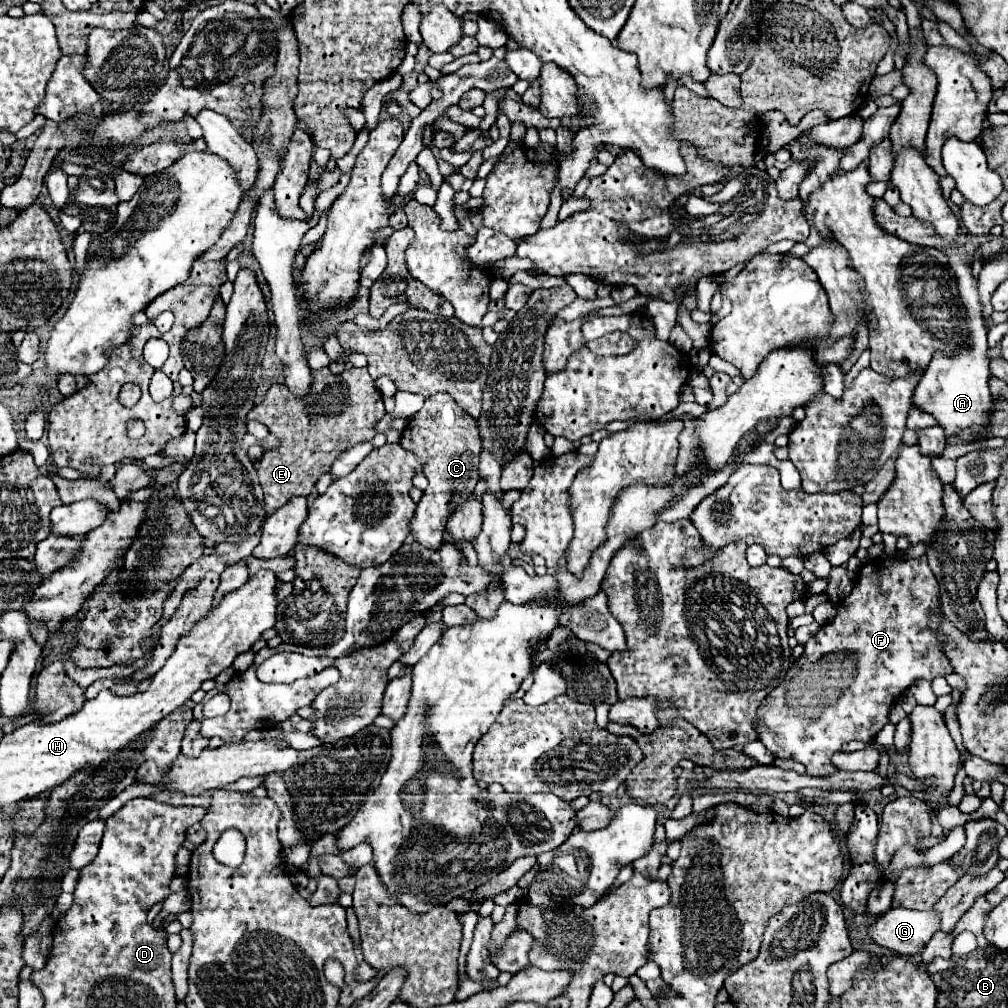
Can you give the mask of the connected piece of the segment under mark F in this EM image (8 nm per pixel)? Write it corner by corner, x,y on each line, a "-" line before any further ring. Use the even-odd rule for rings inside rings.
919,557
919,559
881,559
879,563
865,563
859,571
859,581
857,585
853,587
851,595
845,597
843,601
851,601
851,603
841,603
843,607
837,609
837,615
833,617
831,623
823,625
807,643
805,643
805,651
803,655
793,663
793,667
787,671
787,677
785,681
771,691
771,695
767,695
767,701
759,707
759,713
757,713
757,739
777,757
777,759
795,759
799,763
805,765
807,769
807,775
811,777
827,777
831,773
835,773
835,765
831,765
831,757
835,755
835,751
841,751
841,745
843,743
849,743
853,739
859,739
859,741
873,741
873,735
877,735
883,725
889,721
889,709
891,709
891,703
895,703
917,679
927,679
931,681
933,677
937,675
949,675
951,673
951,665
945,657
945,653
941,651
941,645
939,645
939,637
935,637
933,631
929,631
929,611
933,609
939,609
939,585
937,585
937,579
927,563
927,557

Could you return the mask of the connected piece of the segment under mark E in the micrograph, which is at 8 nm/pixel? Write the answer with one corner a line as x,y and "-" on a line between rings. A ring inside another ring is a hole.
329,367
313,371
309,395
291,395
287,385
273,385
263,403
259,403
247,419
257,419
269,427
279,439
279,447
271,449
257,463
259,485
265,493
265,515
275,513
293,495
309,495
321,473
331,469
333,459
361,441
375,437
375,425
385,417
383,397
375,387
375,379
361,369
345,369
341,375
331,373
-
313,429
313,437
309,433

